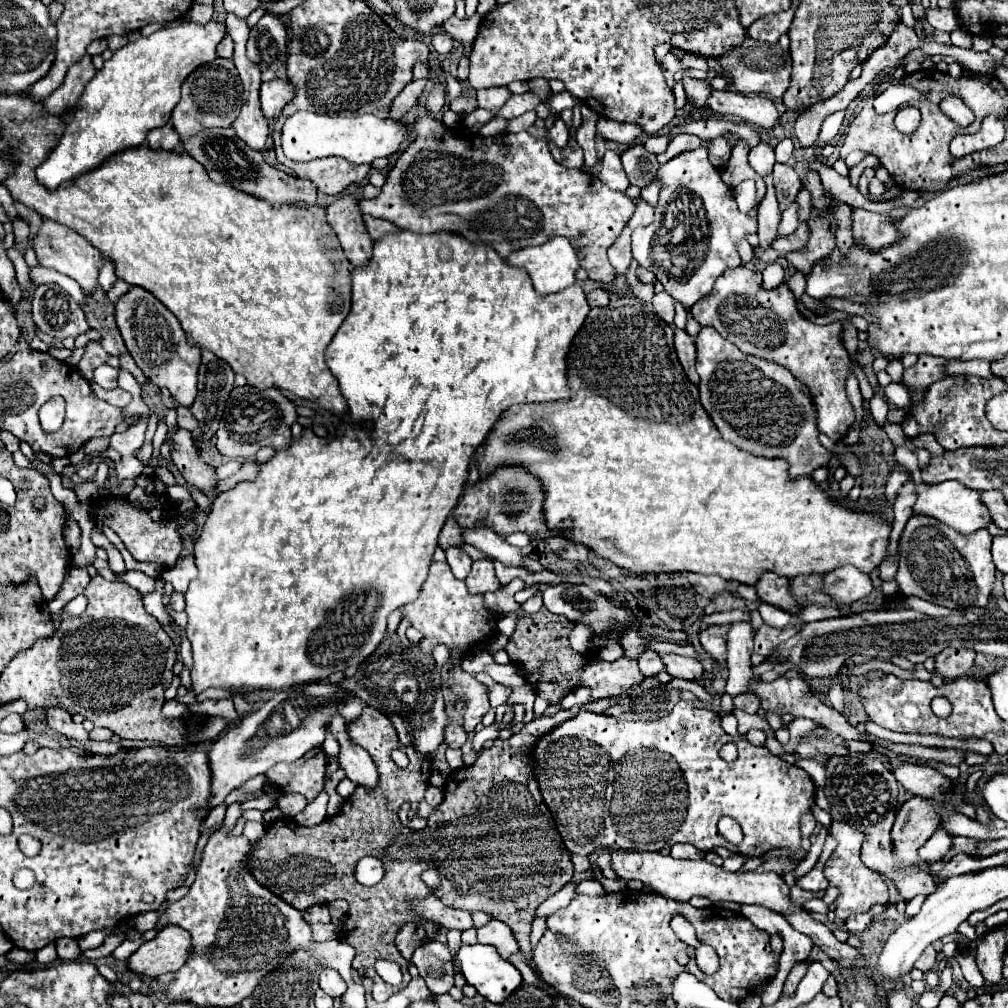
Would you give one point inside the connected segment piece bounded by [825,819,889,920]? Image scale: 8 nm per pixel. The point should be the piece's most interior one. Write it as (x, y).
(860, 888)

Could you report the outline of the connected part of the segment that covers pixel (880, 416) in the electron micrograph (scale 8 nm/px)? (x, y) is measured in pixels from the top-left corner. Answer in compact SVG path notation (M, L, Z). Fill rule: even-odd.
M875 393L873 399L871 399L871 415L873 415L873 419L875 419L875 423L877 423L879 427L883 427L885 419L887 419L887 409L889 409L889 407L887 407L885 397L879 395L879 393Z

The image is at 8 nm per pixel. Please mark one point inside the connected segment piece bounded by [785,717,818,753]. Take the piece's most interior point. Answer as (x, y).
(799, 726)

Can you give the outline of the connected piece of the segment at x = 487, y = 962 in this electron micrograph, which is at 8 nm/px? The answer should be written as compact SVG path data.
M463 945L457 953L455 967L459 967L467 983L491 1003L505 1003L509 995L523 985L521 973L489 945Z

